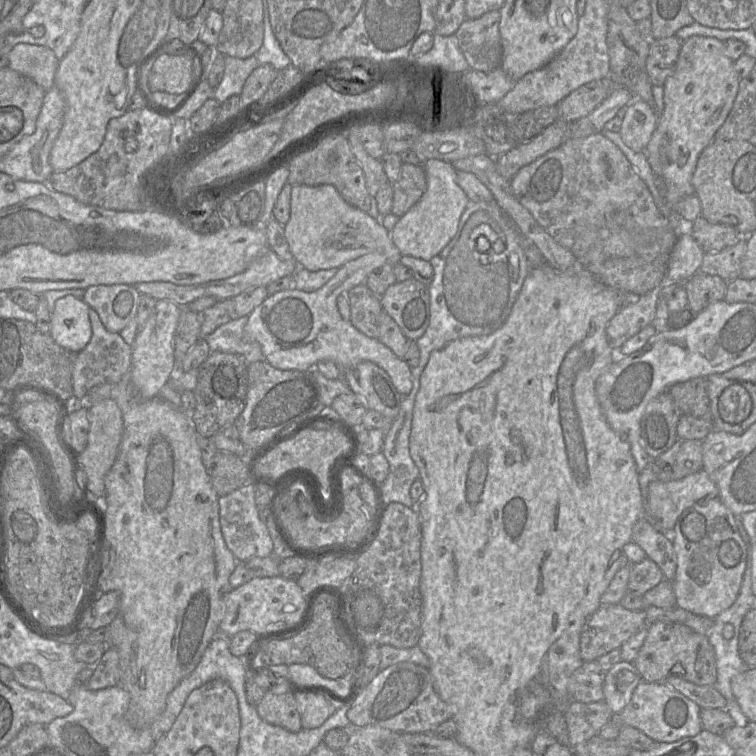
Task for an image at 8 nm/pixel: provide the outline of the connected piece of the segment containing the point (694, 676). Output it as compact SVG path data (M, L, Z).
M648 623L646 638L633 665L641 679L650 683L661 682L668 676L677 676L699 686L714 687L717 679L715 651L707 636L681 623Z

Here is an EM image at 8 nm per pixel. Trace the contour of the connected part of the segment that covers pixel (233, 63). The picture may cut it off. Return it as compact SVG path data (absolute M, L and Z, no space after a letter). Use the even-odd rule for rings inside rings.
M224 56L225 70L223 78L216 89L213 98L223 103L233 95L240 95L248 76L261 64L255 56L237 58Z

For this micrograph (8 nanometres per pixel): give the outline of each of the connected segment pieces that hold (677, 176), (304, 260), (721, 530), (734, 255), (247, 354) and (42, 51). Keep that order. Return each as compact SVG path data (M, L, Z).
M692 36L682 42L676 68L663 85L663 111L658 115L657 126L645 149L653 173L665 185L665 200L672 211L673 205L680 199L695 194L692 176L698 157L714 140L716 132L728 117L739 90L739 82L734 61L726 54L725 42L704 36Z
M295 185L291 190L290 218L284 226L284 233L289 249L298 266L309 271L340 268L345 263L368 253L381 253L386 256L387 263L400 263L402 254L393 243L391 232L368 213L348 204L333 185Z
M719 497L696 504L680 515L669 533L677 557L676 575L672 581L677 607L716 618L733 604L746 569L746 546L737 518Z
M746 238L737 244L718 252L704 254L700 271L704 274L719 276L729 282L740 275L741 262L746 252Z
M248 316L232 319L205 337L211 353L224 352L244 357L247 364L266 361L260 344L245 335Z
M20 43L8 52L8 67L34 81L45 92L54 86L58 59L47 47Z

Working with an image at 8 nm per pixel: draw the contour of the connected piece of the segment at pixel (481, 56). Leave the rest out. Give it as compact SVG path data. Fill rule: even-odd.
M493 10L475 19L466 18L455 32L459 48L471 69L490 72L501 66L502 44L499 22L500 11Z

